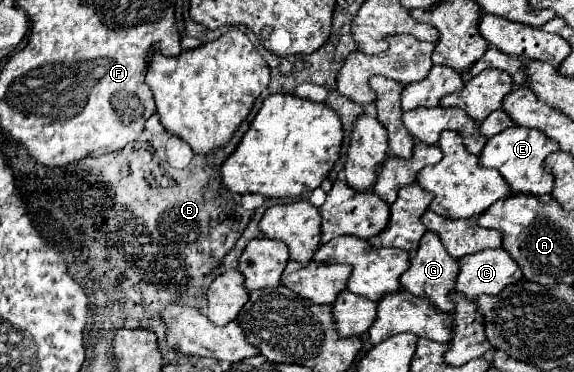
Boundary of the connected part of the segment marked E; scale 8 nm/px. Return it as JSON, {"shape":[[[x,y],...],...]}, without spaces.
{"shape":[[[512,126],[508,130],[502,130],[500,134],[494,134],[488,138],[486,146],[478,154],[478,162],[484,168],[496,168],[508,182],[510,190],[514,194],[532,194],[532,196],[542,196],[550,194],[554,186],[554,178],[550,172],[544,170],[544,158],[558,150],[558,144],[550,140],[544,132],[536,128],[524,128],[524,126]]]}

